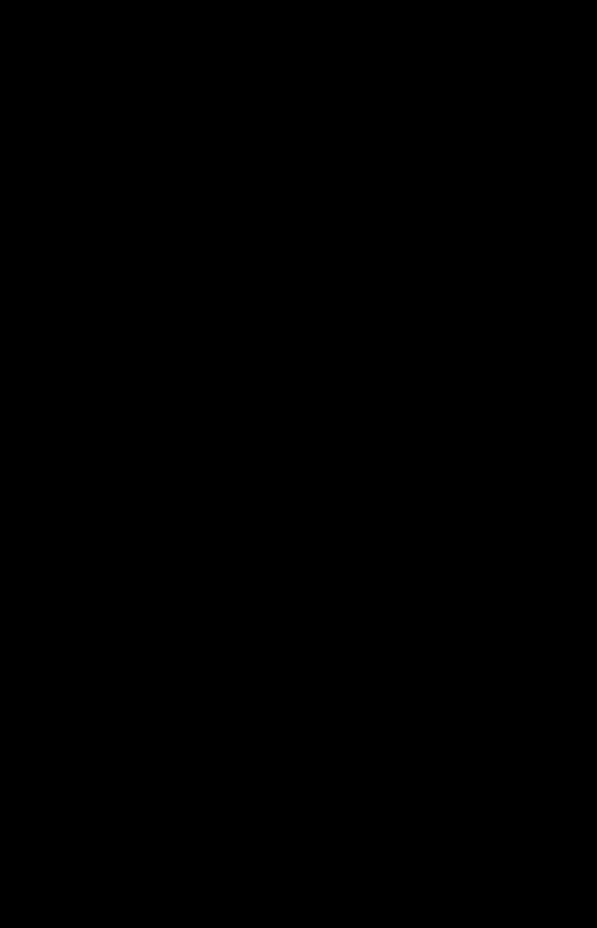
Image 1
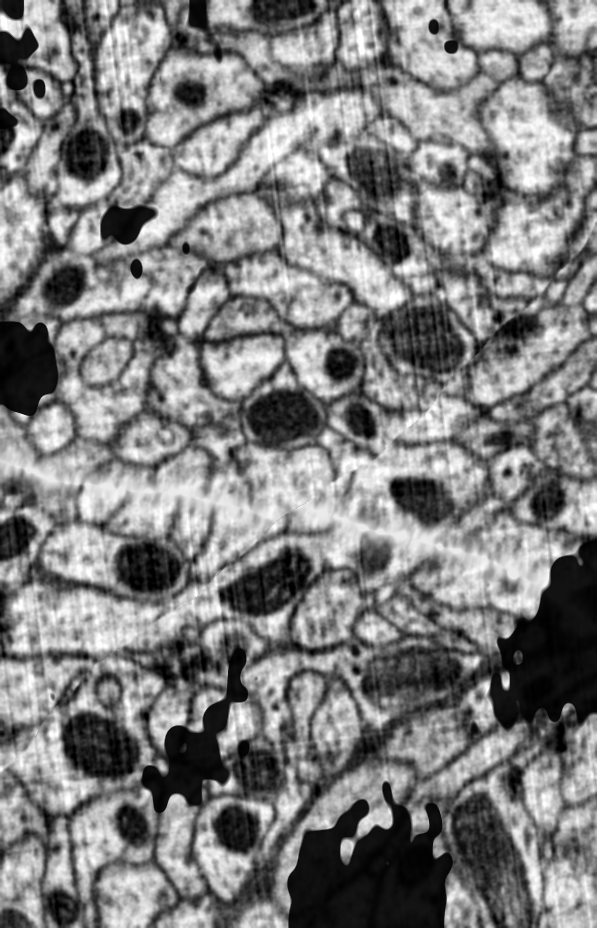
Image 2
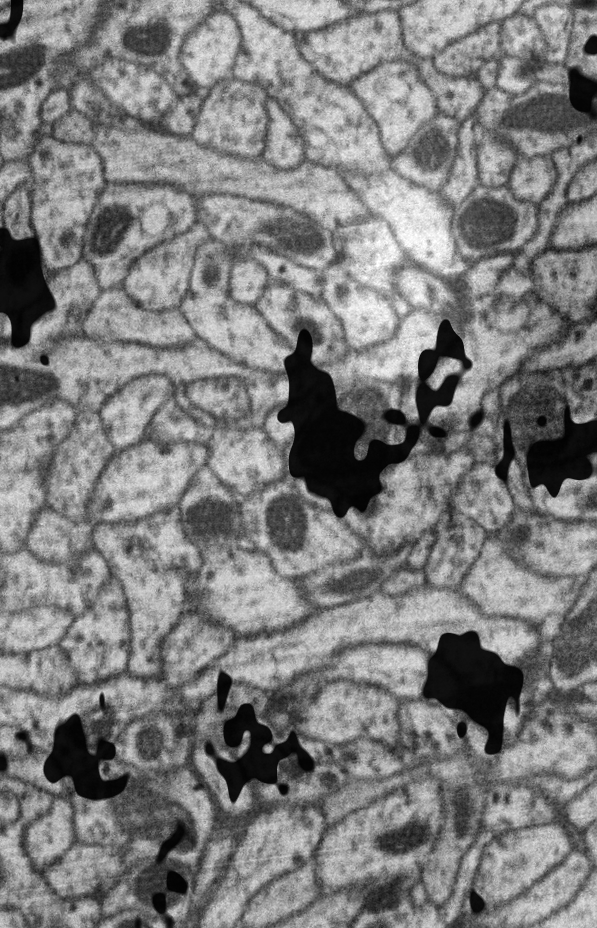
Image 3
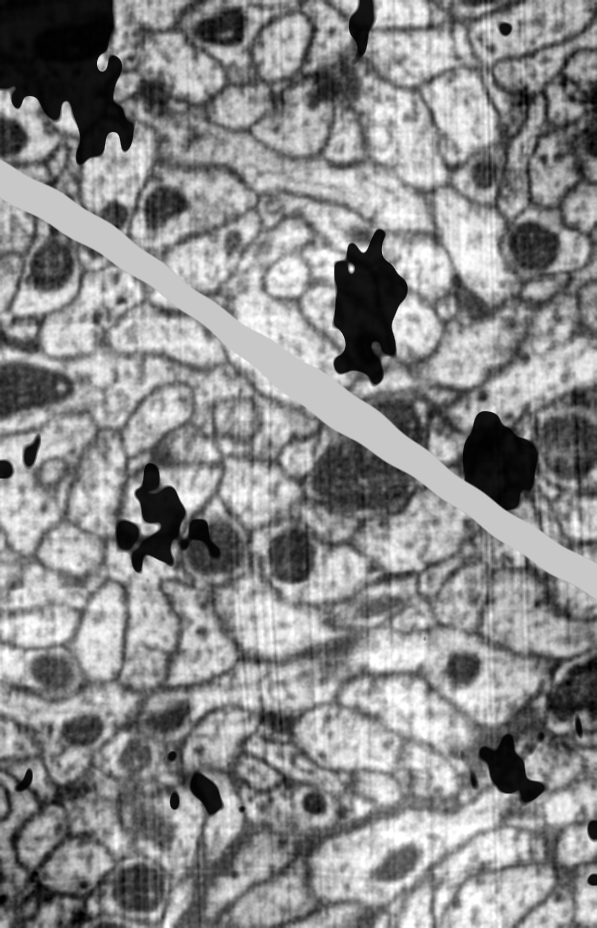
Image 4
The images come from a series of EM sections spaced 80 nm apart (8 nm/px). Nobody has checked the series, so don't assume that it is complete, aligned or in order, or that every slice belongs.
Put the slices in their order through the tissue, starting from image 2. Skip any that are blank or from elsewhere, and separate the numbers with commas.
2, 4, 3

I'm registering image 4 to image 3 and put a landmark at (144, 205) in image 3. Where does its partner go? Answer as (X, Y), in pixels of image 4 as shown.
(194, 194)

